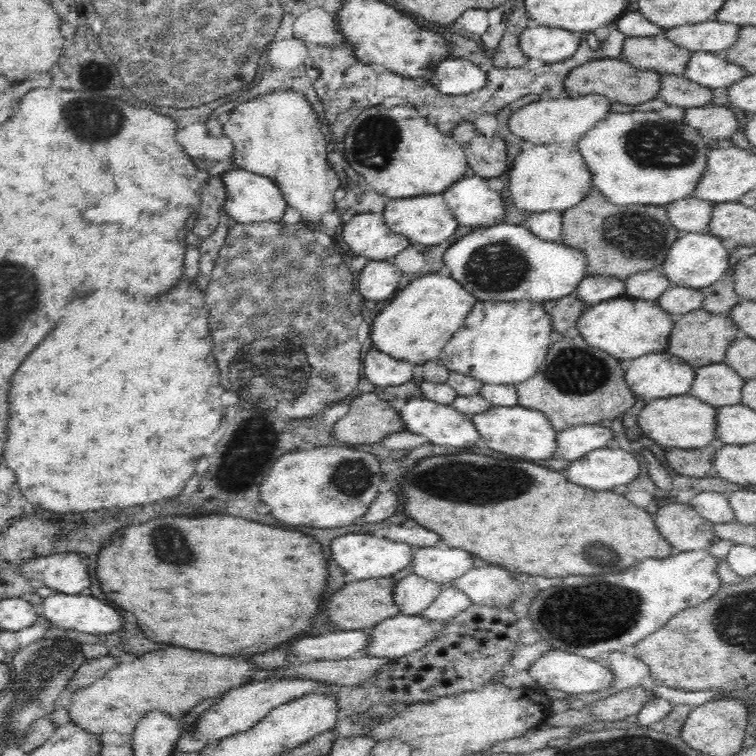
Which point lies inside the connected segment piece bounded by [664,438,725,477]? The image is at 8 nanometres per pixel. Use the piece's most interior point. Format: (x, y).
(694, 462)

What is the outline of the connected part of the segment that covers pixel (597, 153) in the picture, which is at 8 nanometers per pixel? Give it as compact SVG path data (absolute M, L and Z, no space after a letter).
M630 112L608 114L594 130L586 132L578 142L578 152L588 164L593 188L598 188L610 202L618 206L660 205L690 197L705 167L707 150L713 144L680 121L665 120L656 112Z

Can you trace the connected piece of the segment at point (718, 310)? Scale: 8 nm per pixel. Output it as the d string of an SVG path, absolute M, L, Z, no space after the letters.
M726 271L715 284L700 289L704 294L702 308L706 312L718 314L728 314L733 306L736 306L741 300L734 293L733 275Z

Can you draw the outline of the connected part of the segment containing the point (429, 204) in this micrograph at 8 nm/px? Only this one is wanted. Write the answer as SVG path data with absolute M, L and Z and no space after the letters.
M441 193L400 198L400 200L386 198L384 202L386 202L382 208L384 222L392 229L392 232L404 235L411 241L411 244L415 242L424 244L424 246L440 244L440 242L448 240L448 236L452 236L454 230L459 226Z

